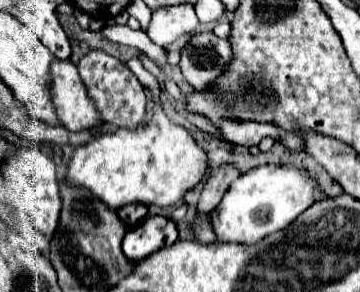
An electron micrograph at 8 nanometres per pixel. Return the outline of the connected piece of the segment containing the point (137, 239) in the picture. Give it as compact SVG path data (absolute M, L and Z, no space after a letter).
M148 216L140 226L134 226L132 230L126 232L122 250L126 258L132 262L140 262L148 258L150 254L172 246L178 240L178 230L176 224L170 218L162 216Z

